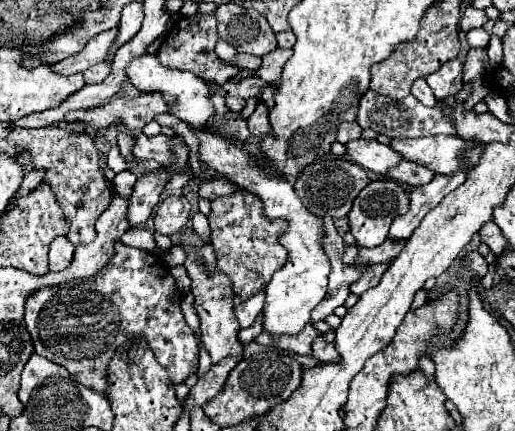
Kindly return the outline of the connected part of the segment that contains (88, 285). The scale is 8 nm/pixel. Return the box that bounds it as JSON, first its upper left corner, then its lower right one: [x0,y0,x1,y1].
[24,242,198,396]

